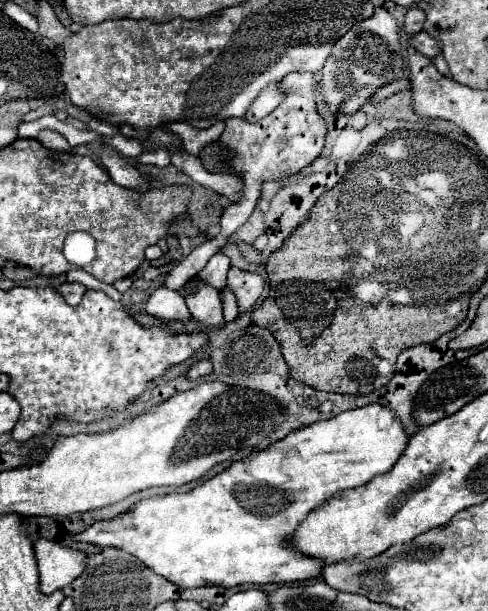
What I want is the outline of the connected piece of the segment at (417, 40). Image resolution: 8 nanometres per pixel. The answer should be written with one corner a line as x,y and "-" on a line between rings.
426,31
414,33
408,37
408,45
414,47
416,51
420,51
426,57
434,57
436,53
440,53
440,43
436,43
436,39
432,39
430,35
426,35

